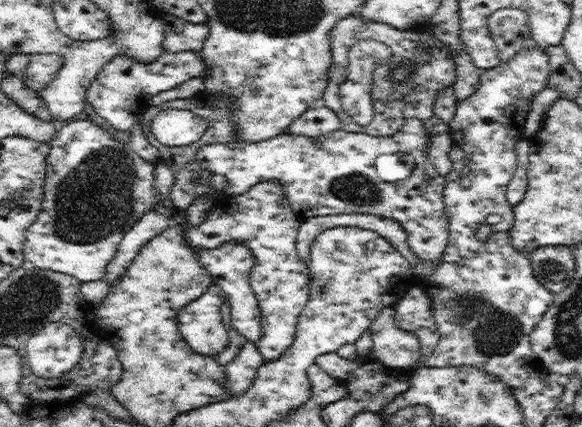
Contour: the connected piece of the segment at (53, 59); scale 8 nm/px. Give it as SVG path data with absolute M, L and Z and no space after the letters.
M32 53L28 69L24 71L24 85L40 97L40 91L56 79L62 63L64 59L58 53L48 53L48 55Z

